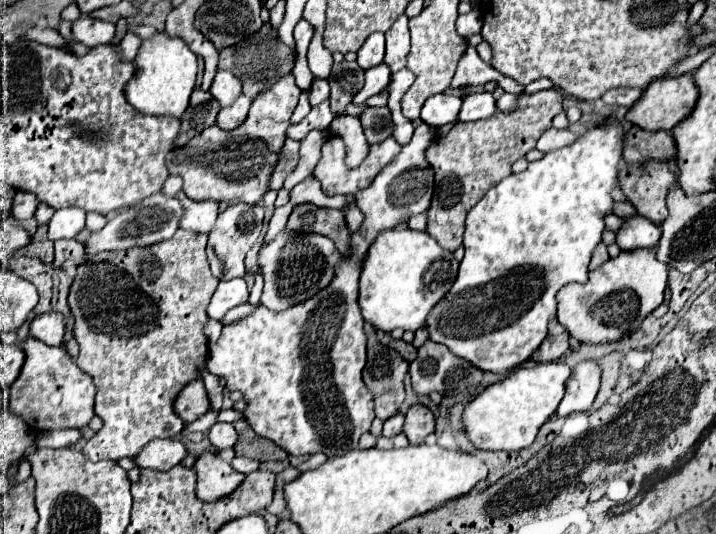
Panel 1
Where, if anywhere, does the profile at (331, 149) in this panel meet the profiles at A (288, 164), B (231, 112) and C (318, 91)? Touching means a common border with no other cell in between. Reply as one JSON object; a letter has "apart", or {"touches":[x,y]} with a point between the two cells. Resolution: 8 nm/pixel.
{"A":"apart","B":"apart","C":"apart"}

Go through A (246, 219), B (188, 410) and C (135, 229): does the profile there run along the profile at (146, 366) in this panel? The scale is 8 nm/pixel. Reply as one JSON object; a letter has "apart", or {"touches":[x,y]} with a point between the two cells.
{"A":{"touches":[208,262]},"B":{"touches":[182,390]},"C":{"touches":[136,245]}}

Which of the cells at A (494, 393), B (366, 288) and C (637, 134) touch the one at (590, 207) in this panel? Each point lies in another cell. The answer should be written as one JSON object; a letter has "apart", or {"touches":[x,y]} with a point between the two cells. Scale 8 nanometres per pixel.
{"A":{"touches":[514,370]},"B":{"touches":[445,295]},"C":{"touches":[623,147]}}

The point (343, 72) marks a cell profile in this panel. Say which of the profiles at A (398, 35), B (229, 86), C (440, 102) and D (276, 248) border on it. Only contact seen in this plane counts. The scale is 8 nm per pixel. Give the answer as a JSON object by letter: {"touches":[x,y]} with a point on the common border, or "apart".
{"A":"apart","B":"apart","C":"apart","D":"apart"}

